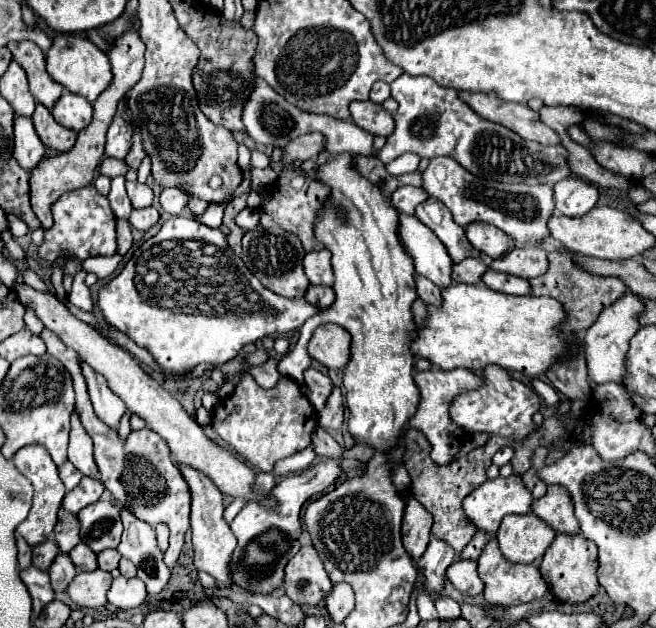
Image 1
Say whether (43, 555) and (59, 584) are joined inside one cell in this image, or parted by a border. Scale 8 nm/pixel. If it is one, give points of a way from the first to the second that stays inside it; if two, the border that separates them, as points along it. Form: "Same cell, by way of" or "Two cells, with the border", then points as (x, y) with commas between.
Two cells, with the border (48, 571), (48, 569), (52, 566), (53, 560), (60, 553)

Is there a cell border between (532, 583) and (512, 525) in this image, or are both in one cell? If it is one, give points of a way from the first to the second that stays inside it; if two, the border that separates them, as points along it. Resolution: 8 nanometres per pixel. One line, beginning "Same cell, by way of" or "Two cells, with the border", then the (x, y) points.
Two cells, with the border (495, 537), (498, 540), (498, 545), (501, 554), (507, 560), (509, 560), (509, 562), (517, 564), (538, 563)

